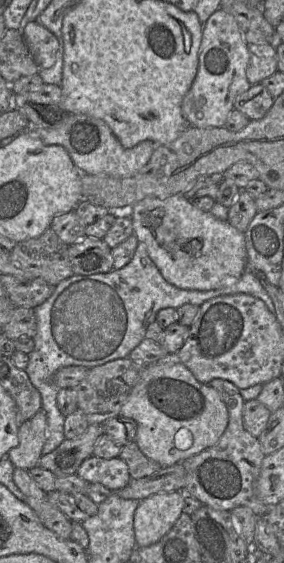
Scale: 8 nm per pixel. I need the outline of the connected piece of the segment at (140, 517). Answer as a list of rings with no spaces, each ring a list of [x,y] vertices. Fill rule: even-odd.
[[[185,492],[158,493],[141,500],[134,514],[137,547],[158,542],[173,527],[185,505]]]

